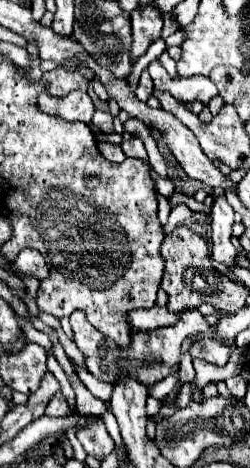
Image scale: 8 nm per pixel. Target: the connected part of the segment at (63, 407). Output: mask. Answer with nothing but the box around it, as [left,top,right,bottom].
[45,392,67,416]

